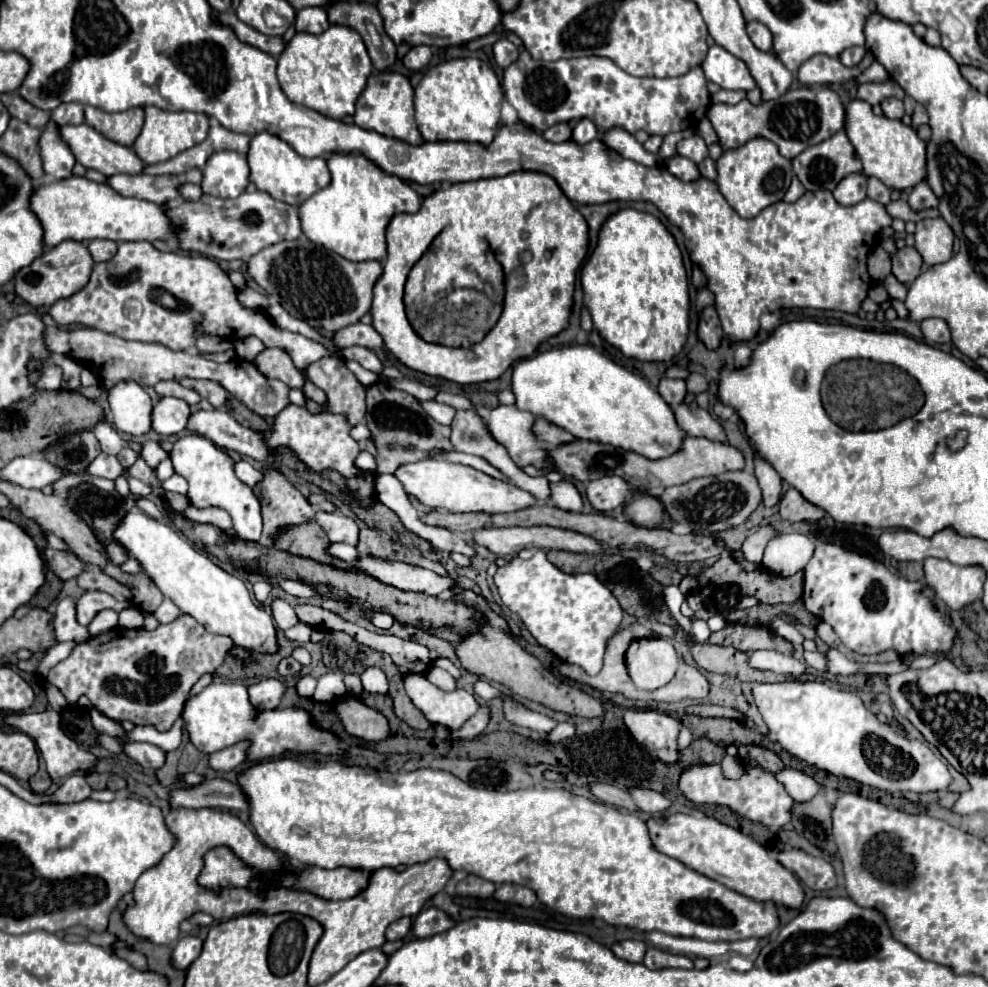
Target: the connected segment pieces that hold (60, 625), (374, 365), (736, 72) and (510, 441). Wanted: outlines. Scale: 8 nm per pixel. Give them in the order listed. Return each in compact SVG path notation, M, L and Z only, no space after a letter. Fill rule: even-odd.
M68 596L58 602L56 618L54 618L54 634L56 634L56 640L60 642L66 642L66 640L84 642L92 638L88 628L76 622L76 598Z
M350 346L350 348L344 348L338 356L344 358L344 360L356 360L356 362L362 364L362 368L366 368L366 370L370 370L370 372L376 372L376 374L382 372L382 362L380 362L378 356L376 356L372 350L368 350L368 348Z
M714 44L708 50L702 62L702 70L710 82L726 90L746 90L748 92L756 88L756 82L750 76L746 64L718 44Z
M496 406L490 410L486 428L498 444L508 448L508 454L516 466L524 468L524 464L536 464L536 468L548 470L544 478L550 482L560 482L564 476L560 476L560 472L552 472L548 452L542 450L536 434L532 432L534 422L536 418L532 412L522 412L516 406Z

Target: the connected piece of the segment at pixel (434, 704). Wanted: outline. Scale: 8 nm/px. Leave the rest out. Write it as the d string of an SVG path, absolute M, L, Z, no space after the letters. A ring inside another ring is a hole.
M424 674L404 676L404 686L412 702L432 724L442 724L450 730L458 730L478 710L474 694L464 688L444 692L430 684Z

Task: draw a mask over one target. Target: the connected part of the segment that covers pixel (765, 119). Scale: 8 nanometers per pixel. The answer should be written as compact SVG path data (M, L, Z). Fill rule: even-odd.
M796 86L778 100L762 102L760 106L752 106L748 100L742 100L736 106L712 104L706 118L712 122L724 150L738 148L748 140L762 136L772 140L784 158L794 158L808 146L814 146L844 128L844 104L838 94L826 86Z

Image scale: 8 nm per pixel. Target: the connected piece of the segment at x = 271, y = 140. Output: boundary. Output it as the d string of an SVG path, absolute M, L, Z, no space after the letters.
M260 132L252 138L248 164L250 180L256 184L256 188L268 192L276 200L284 200L286 204L302 204L308 196L330 184L330 172L324 158L304 158L296 154L284 140L268 132Z

